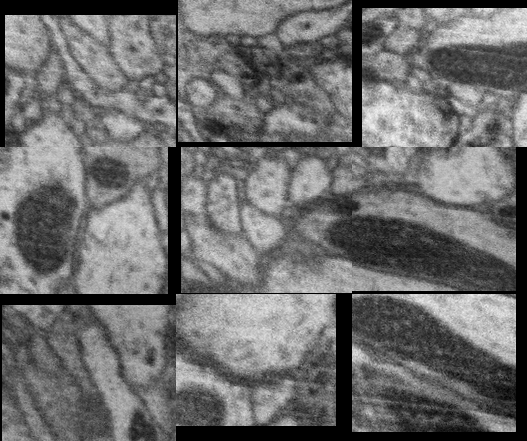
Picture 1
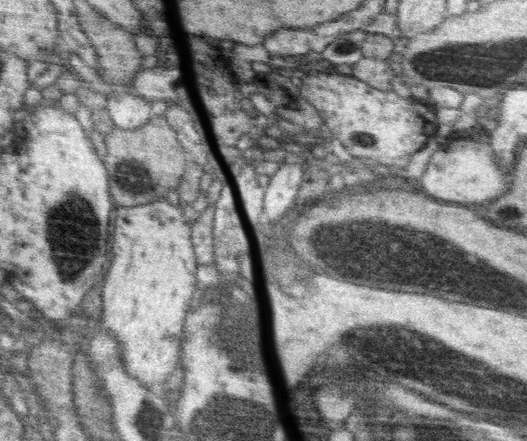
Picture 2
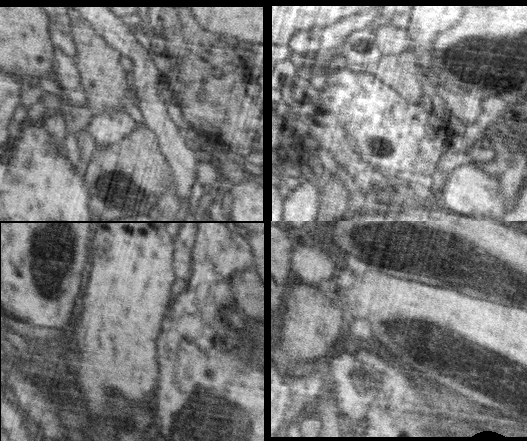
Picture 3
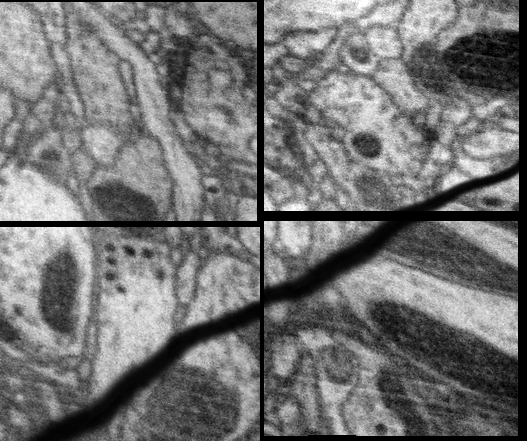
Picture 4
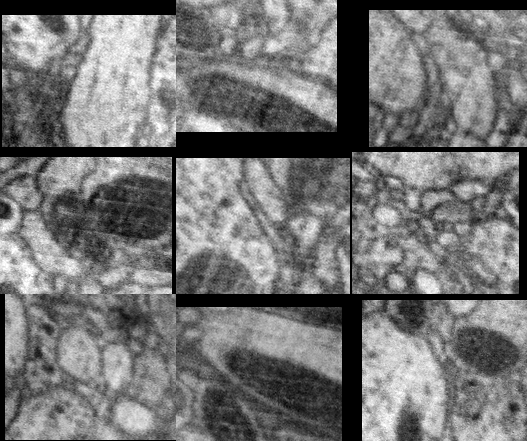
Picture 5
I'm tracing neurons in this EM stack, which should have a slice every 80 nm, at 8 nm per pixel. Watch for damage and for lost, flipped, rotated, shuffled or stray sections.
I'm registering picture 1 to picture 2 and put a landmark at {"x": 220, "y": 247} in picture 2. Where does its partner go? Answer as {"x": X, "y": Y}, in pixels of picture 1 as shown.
{"x": 204, "y": 249}

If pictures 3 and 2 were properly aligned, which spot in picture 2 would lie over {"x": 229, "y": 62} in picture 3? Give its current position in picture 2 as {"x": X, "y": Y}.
{"x": 208, "y": 60}

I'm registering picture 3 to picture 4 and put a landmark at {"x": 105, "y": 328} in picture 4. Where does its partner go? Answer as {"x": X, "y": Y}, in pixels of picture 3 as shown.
{"x": 94, "y": 301}

